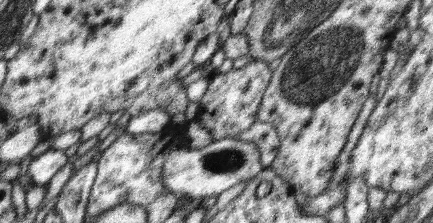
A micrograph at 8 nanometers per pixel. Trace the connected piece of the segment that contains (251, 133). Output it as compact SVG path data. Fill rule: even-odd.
M256 120L247 130L233 135L236 139L251 141L260 152L260 164L263 168L269 167L276 159L280 147L280 138L270 122Z

